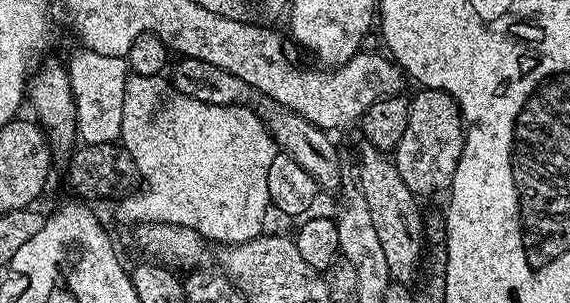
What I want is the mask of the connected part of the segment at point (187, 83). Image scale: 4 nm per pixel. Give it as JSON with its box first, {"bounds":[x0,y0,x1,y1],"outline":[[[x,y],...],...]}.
{"bounds":[173,57,339,191],"outline":[[[184,57],[178,63],[180,65],[175,69],[175,85],[173,81],[174,92],[183,93],[189,99],[201,99],[201,103],[210,105],[245,105],[254,109],[267,130],[271,132],[271,138],[275,140],[276,146],[294,161],[301,163],[301,167],[305,167],[305,171],[309,171],[309,175],[319,184],[320,190],[327,191],[338,187],[339,153],[324,130],[309,123],[309,119],[289,111],[289,107],[257,95],[253,86],[245,83],[245,79],[237,79],[237,75],[229,71],[213,67],[213,63],[205,63],[205,59]]]}

